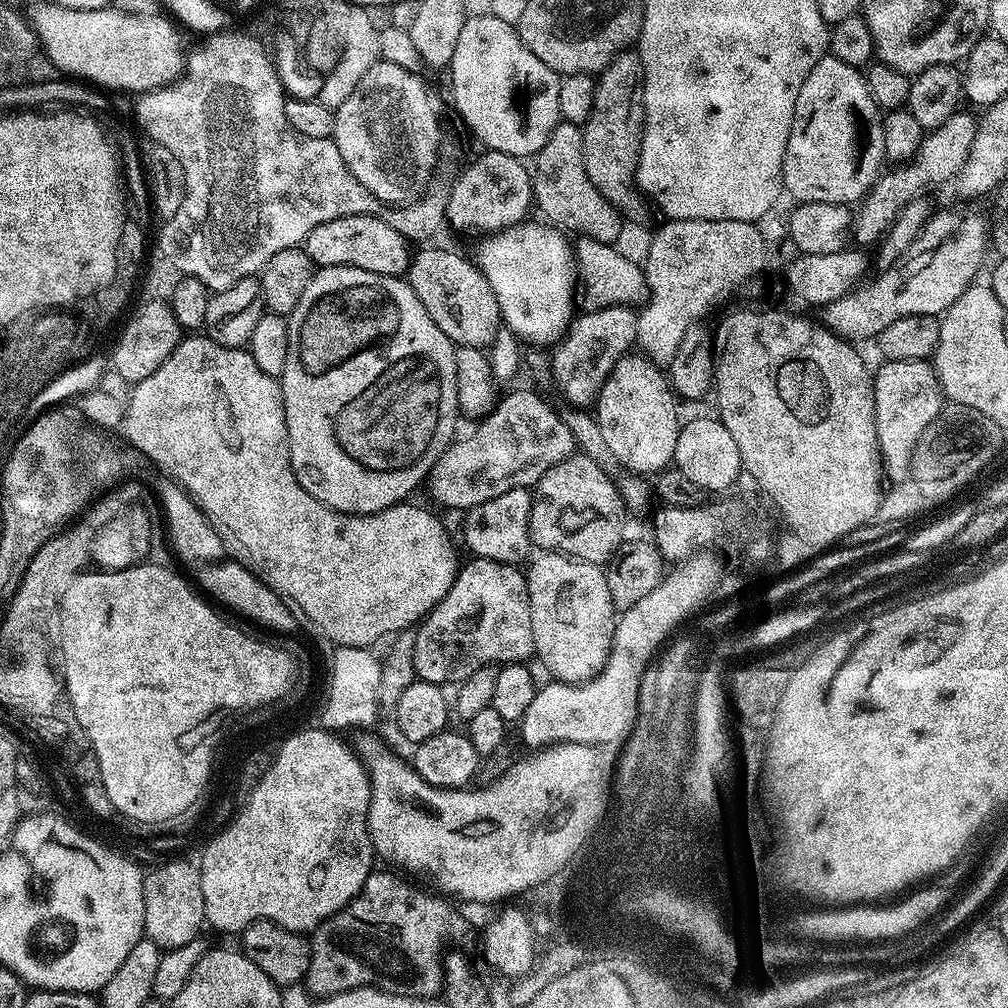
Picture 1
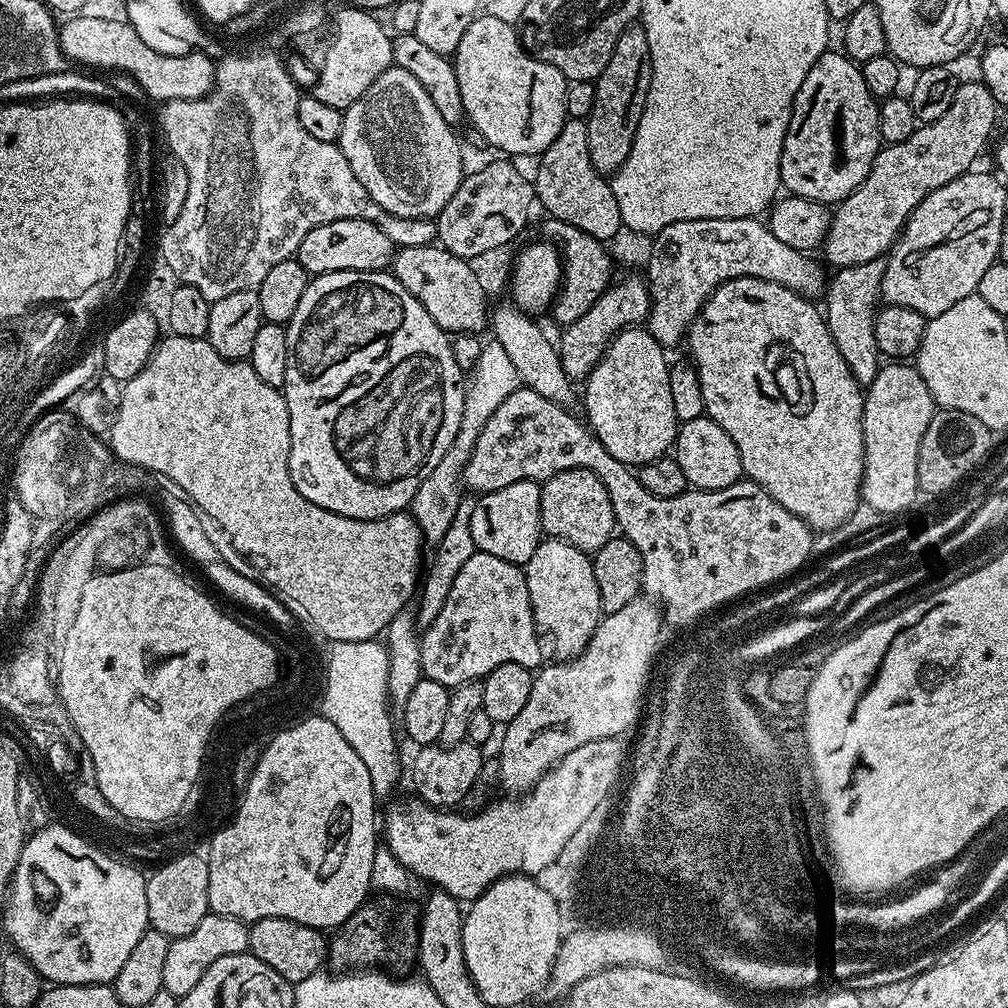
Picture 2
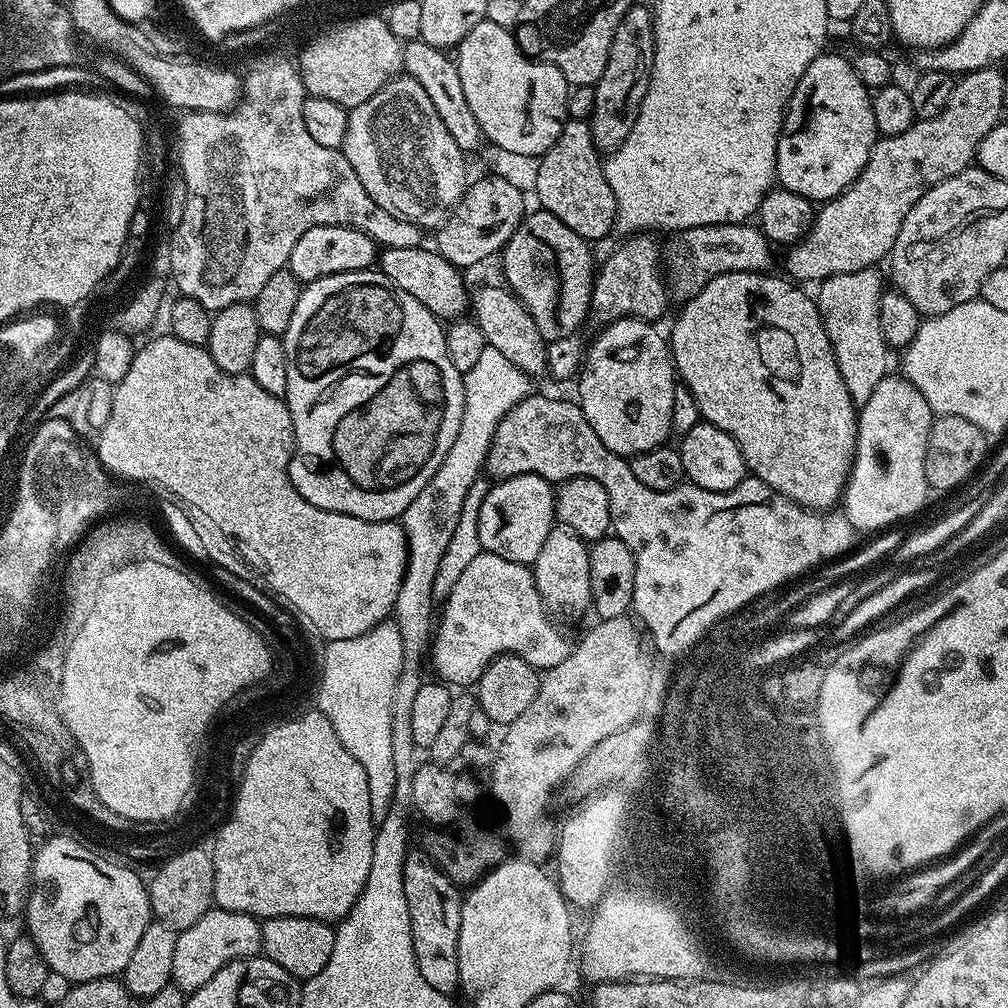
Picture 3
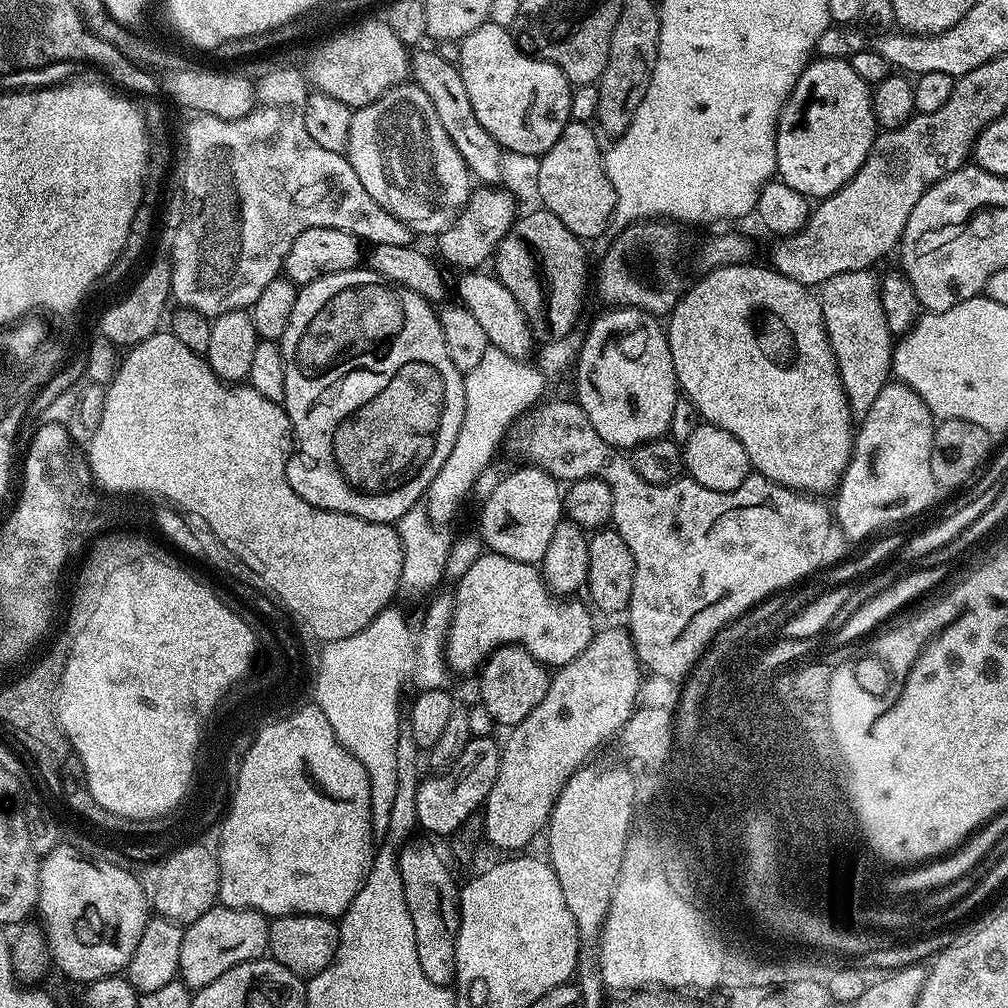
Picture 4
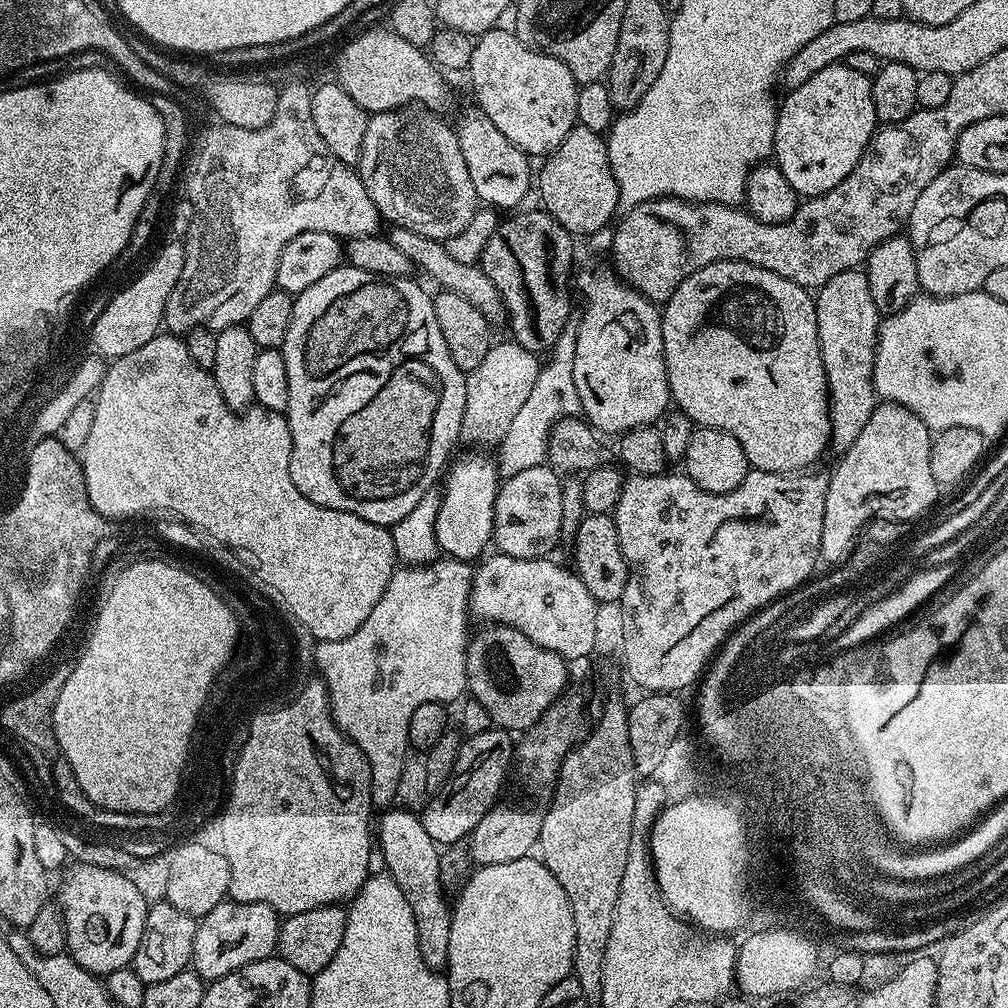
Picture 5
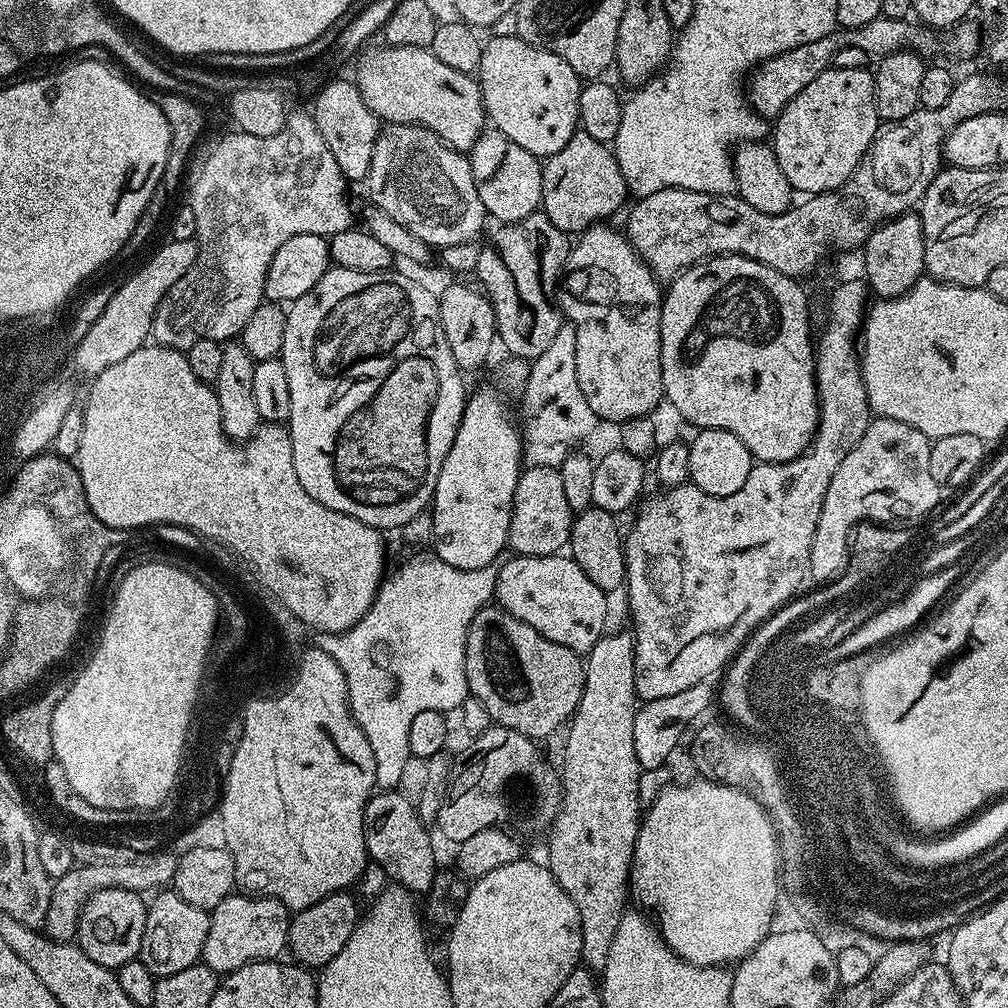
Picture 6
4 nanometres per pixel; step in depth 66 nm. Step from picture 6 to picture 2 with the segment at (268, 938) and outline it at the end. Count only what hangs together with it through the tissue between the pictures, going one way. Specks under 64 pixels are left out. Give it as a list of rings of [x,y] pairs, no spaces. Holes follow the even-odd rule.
[[[204,916],[190,934],[182,934],[169,939],[166,950],[166,963],[162,969],[162,989],[174,994],[177,998],[190,994],[194,985],[206,974],[206,969],[218,958],[226,958],[226,954],[242,954],[248,951],[249,925],[243,920],[235,920],[229,916]]]

